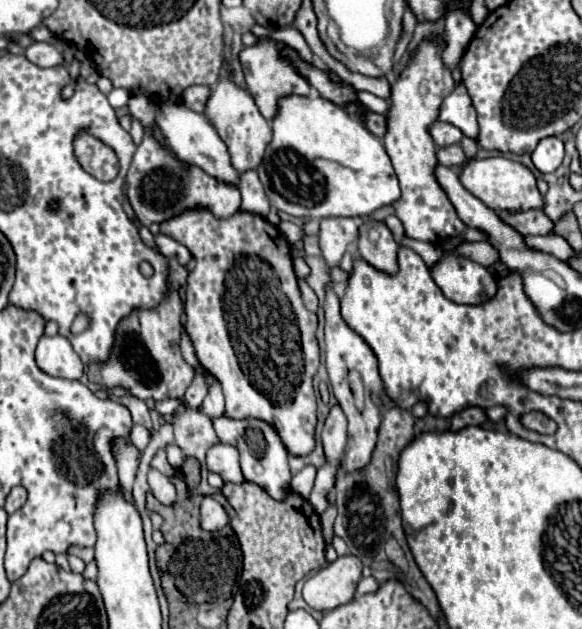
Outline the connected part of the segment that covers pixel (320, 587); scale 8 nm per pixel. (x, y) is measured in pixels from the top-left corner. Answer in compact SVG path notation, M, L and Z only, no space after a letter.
M339 556L305 582L303 600L319 612L349 604L355 596L357 582L361 580L361 570L363 564L357 556Z

